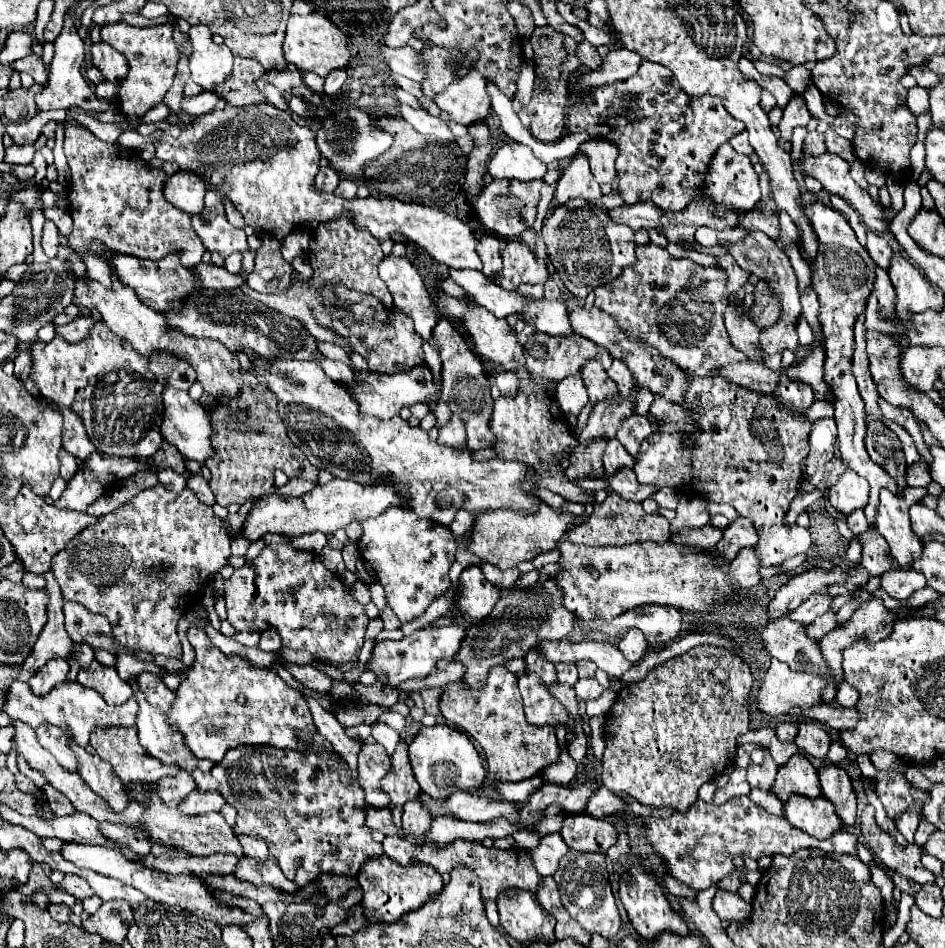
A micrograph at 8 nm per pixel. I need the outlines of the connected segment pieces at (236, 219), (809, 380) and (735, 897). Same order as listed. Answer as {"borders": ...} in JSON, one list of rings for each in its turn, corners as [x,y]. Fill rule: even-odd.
{"borders":[[[[223,198],[223,204],[229,223],[236,228],[244,229],[246,227],[246,224],[243,220],[243,217],[241,216],[240,212],[235,208],[235,206],[231,204],[231,202],[229,202],[229,198]]],[[[813,344],[807,350],[807,358],[803,362],[799,362],[797,366],[791,366],[785,374],[805,380],[805,384],[809,384],[815,392],[829,394],[831,388],[823,382],[823,358],[825,358],[825,352],[821,350],[821,346]]],[[[719,890],[713,898],[713,910],[721,920],[733,920],[733,918],[743,920],[749,916],[749,908],[751,904],[745,902],[737,892]]]]}

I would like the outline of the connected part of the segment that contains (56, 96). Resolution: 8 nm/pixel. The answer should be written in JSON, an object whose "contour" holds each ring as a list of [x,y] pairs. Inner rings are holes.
{"contour":[[[67,14],[65,22],[63,22],[63,30],[59,34],[59,38],[53,42],[55,44],[55,56],[50,64],[49,80],[43,88],[41,94],[35,96],[35,104],[39,110],[55,110],[55,108],[69,108],[69,106],[79,106],[83,110],[93,112],[105,112],[118,107],[115,100],[99,99],[95,96],[91,84],[81,76],[81,66],[85,62],[85,50],[83,50],[83,40],[77,34],[77,20]],[[75,84],[75,92],[73,86]]]}

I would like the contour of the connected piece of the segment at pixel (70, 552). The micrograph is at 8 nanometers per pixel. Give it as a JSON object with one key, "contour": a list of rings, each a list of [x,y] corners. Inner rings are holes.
{"contour":[[[161,484],[139,492],[117,510],[99,516],[99,520],[81,530],[65,548],[53,556],[51,572],[61,586],[65,600],[75,600],[93,614],[103,614],[115,626],[115,640],[123,648],[147,650],[167,658],[181,658],[181,642],[177,636],[177,622],[195,600],[201,600],[205,582],[217,574],[231,556],[229,530],[223,520],[215,516],[211,506],[201,504],[189,488],[169,492]],[[163,566],[165,574],[149,574],[151,568]]]}

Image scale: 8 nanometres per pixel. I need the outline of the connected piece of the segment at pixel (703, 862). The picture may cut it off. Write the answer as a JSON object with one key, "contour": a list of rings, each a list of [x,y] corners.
{"contour":[[[747,796],[733,798],[733,800],[729,800],[729,802],[721,804],[721,806],[707,804],[703,800],[695,800],[685,812],[679,812],[679,814],[667,818],[667,820],[655,818],[655,816],[639,816],[639,814],[623,816],[623,818],[625,820],[635,820],[637,824],[647,824],[649,826],[647,838],[649,838],[651,846],[655,848],[655,852],[665,858],[671,876],[675,876],[679,882],[687,884],[693,890],[705,890],[713,882],[727,878],[733,872],[733,856],[737,856],[737,854],[741,854],[741,856],[747,854],[747,856],[751,856],[751,858],[757,860],[761,854],[769,854],[769,856],[785,854],[785,856],[789,856],[789,854],[797,852],[799,848],[821,848],[823,852],[839,852],[839,854],[851,854],[851,856],[855,856],[855,842],[857,842],[857,836],[853,836],[847,830],[835,832],[827,840],[817,840],[817,838],[813,838],[813,836],[809,836],[809,834],[793,828],[785,818],[773,816],[767,810],[763,810],[761,806],[753,804]]]}

